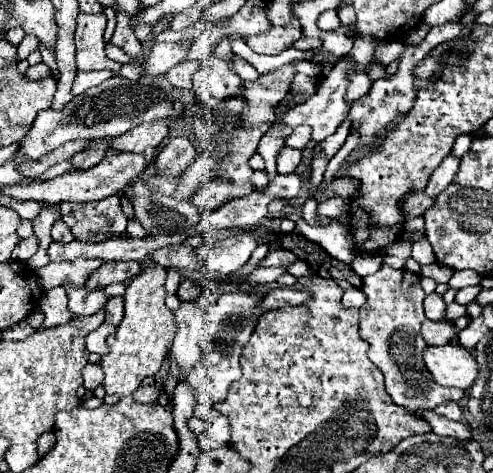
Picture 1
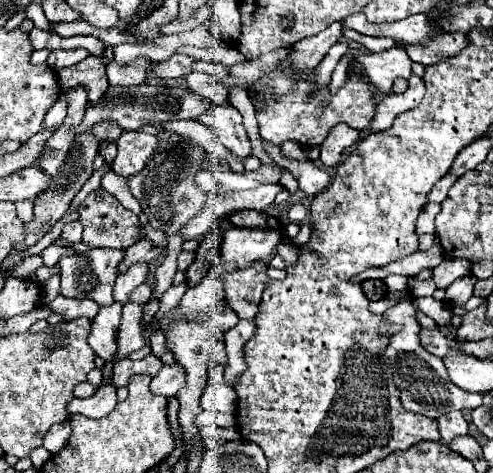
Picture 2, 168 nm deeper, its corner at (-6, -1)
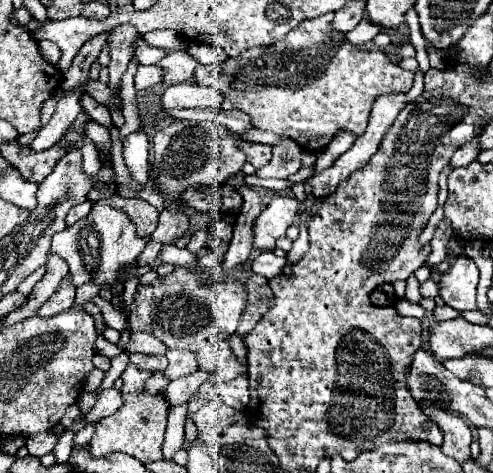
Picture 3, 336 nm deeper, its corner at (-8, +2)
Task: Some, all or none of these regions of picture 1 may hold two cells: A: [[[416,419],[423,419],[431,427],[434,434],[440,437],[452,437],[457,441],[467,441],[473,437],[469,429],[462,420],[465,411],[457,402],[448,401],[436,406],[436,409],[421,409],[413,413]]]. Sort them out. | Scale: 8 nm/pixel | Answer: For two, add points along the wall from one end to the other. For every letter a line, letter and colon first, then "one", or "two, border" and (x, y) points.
A: two, border (433, 411), (453, 420), (461, 420)

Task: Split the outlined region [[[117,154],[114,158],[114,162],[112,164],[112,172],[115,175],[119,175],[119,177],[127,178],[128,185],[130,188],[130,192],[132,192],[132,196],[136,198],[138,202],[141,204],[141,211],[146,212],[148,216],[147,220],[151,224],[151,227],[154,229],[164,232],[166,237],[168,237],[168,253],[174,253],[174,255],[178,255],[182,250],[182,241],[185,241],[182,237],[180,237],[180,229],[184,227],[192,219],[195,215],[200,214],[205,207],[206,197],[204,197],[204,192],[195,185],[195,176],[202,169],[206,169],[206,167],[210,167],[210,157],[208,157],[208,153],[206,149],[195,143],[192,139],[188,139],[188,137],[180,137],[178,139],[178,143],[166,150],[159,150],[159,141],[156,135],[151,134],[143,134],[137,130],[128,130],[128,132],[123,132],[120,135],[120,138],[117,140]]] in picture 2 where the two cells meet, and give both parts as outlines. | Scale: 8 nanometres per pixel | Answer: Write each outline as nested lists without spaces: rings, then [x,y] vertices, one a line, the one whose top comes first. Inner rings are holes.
[[[128,130],[120,135],[117,146],[118,155],[114,158],[112,172],[119,177],[129,179],[144,169],[150,156],[159,150],[159,141],[156,135]]]
[[[180,137],[178,143],[166,150],[156,150],[146,162],[144,169],[128,179],[132,196],[141,204],[141,211],[146,212],[147,220],[154,229],[164,232],[168,237],[168,253],[178,255],[182,250],[180,229],[205,207],[204,192],[195,185],[195,176],[202,169],[210,167],[210,157],[206,149],[188,137]]]

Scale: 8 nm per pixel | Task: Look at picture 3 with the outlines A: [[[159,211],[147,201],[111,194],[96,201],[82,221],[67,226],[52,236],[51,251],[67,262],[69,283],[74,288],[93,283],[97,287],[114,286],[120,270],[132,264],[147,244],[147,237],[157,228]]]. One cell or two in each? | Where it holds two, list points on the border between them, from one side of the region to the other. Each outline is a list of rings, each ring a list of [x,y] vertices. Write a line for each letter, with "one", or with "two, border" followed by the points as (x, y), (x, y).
A: two, border (94, 206), (102, 202), (120, 210), (131, 221), (135, 232), (146, 239)

